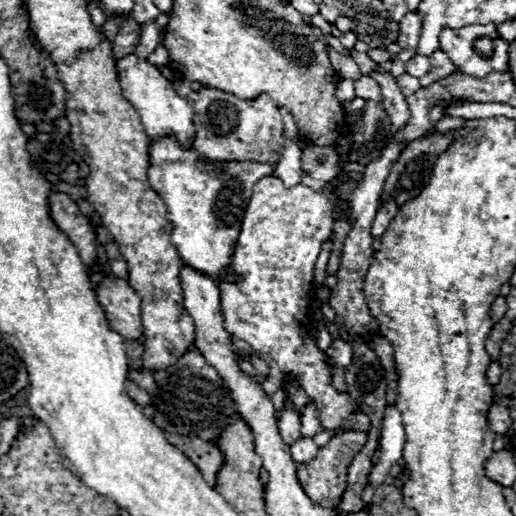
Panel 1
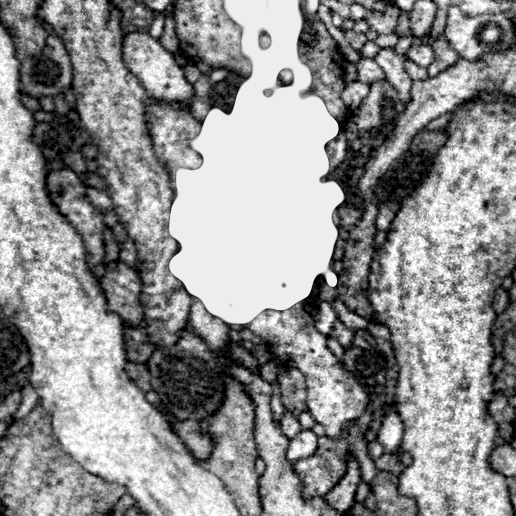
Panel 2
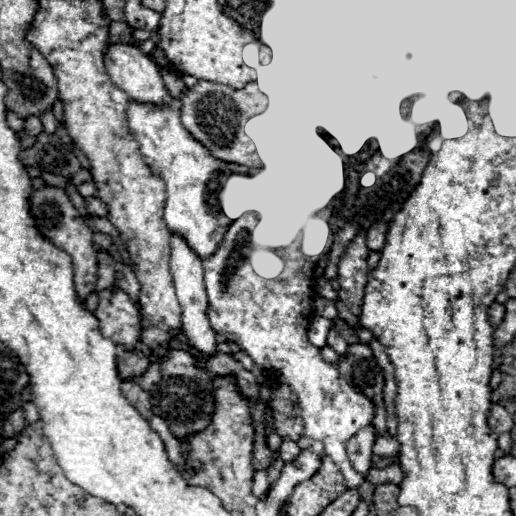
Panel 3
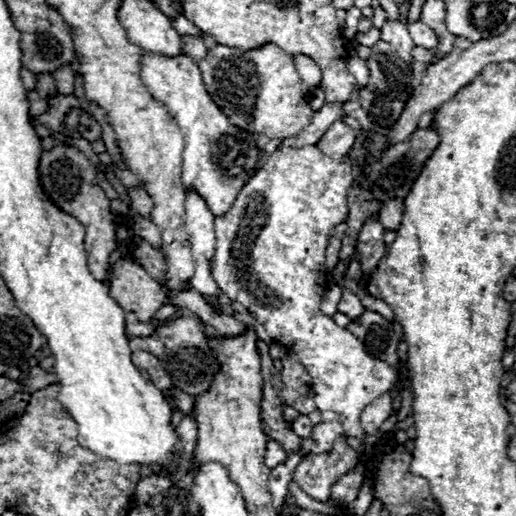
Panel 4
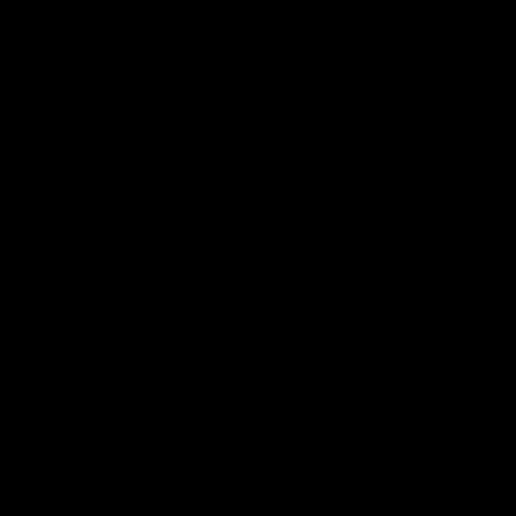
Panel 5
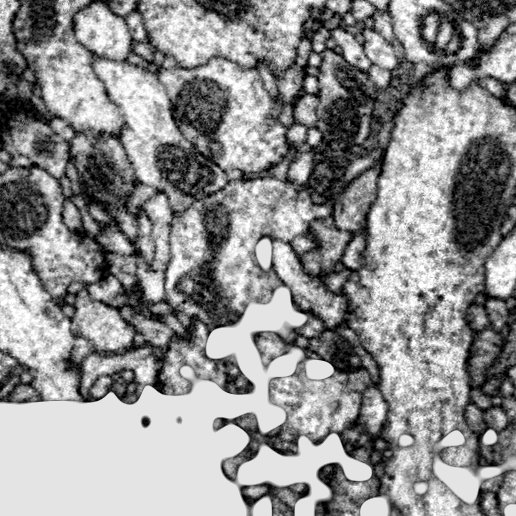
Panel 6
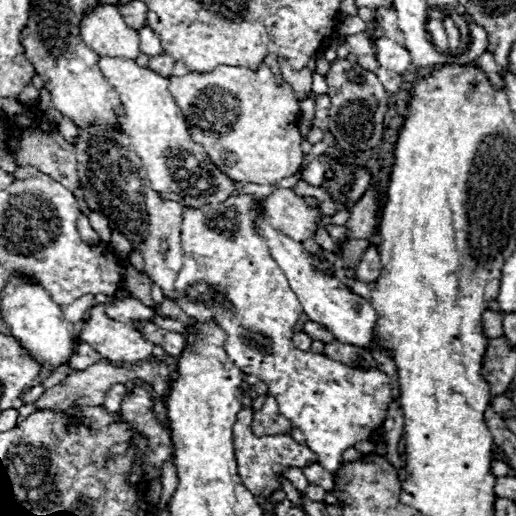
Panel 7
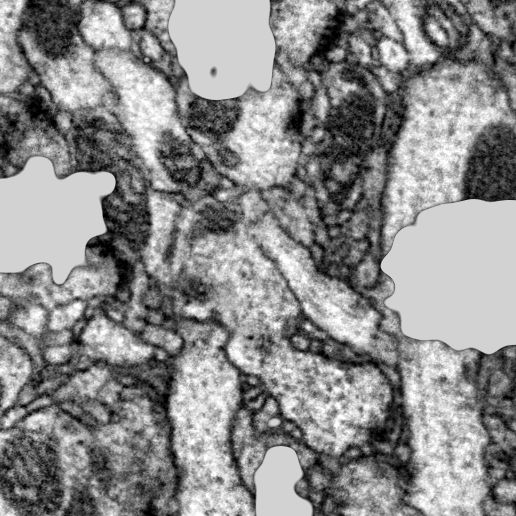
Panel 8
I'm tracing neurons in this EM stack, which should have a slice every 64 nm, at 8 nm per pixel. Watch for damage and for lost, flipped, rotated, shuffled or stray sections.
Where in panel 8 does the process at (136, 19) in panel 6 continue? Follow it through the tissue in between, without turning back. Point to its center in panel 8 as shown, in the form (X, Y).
(152, 51)

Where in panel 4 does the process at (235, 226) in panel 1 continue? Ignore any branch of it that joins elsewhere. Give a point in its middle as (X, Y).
(218, 157)

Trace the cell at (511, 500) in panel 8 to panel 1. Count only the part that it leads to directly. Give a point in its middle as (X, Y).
(501, 468)

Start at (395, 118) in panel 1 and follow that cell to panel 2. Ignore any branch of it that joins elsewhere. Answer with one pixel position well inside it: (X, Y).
(393, 64)

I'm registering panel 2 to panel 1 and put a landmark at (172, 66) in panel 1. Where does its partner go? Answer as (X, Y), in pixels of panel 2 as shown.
(182, 48)

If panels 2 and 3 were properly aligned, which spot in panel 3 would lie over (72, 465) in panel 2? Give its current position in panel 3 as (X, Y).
(73, 486)

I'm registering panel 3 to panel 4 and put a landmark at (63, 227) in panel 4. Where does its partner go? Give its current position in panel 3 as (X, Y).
(46, 264)

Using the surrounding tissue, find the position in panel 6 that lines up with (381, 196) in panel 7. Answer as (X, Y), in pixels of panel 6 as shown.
(366, 191)

